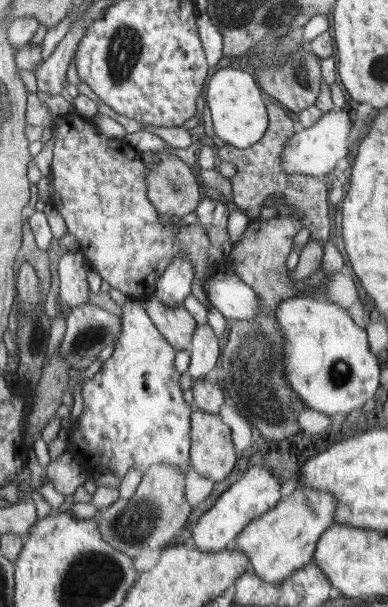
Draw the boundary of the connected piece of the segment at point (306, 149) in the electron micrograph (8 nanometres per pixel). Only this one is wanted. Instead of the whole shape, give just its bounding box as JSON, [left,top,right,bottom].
[282,107,353,176]

